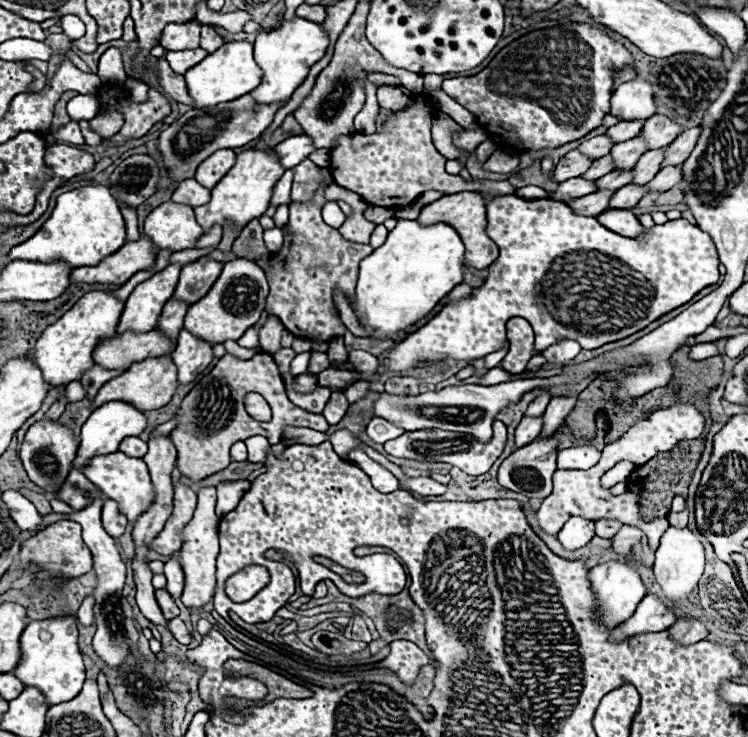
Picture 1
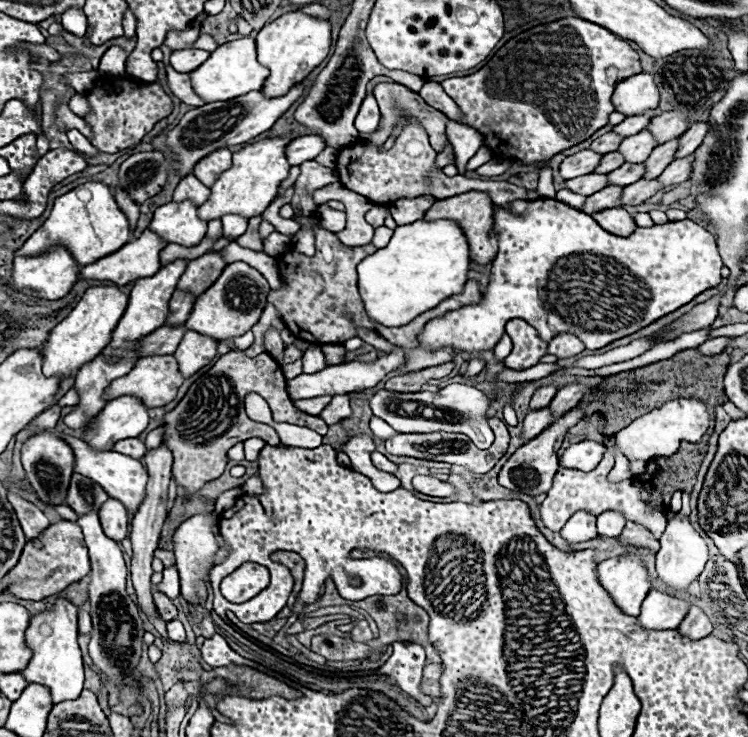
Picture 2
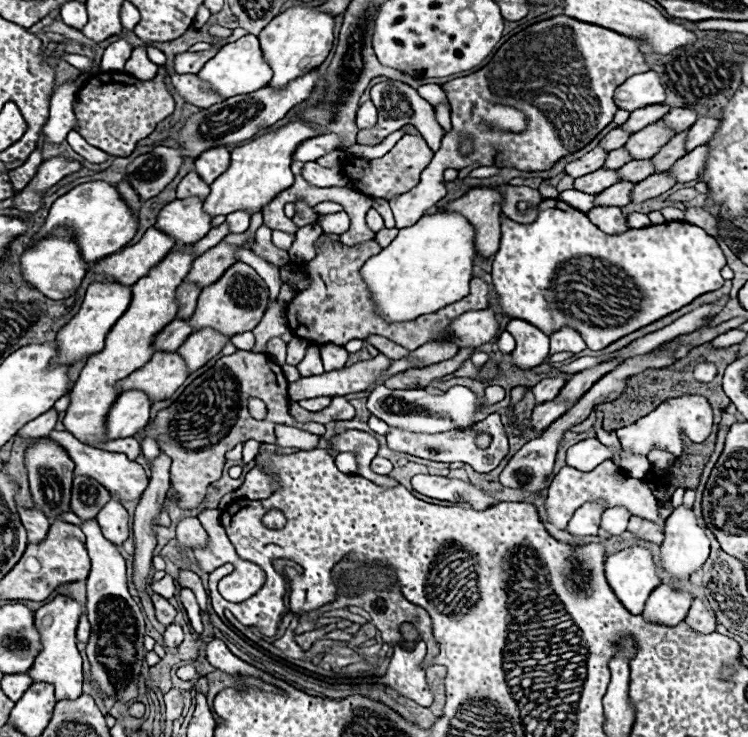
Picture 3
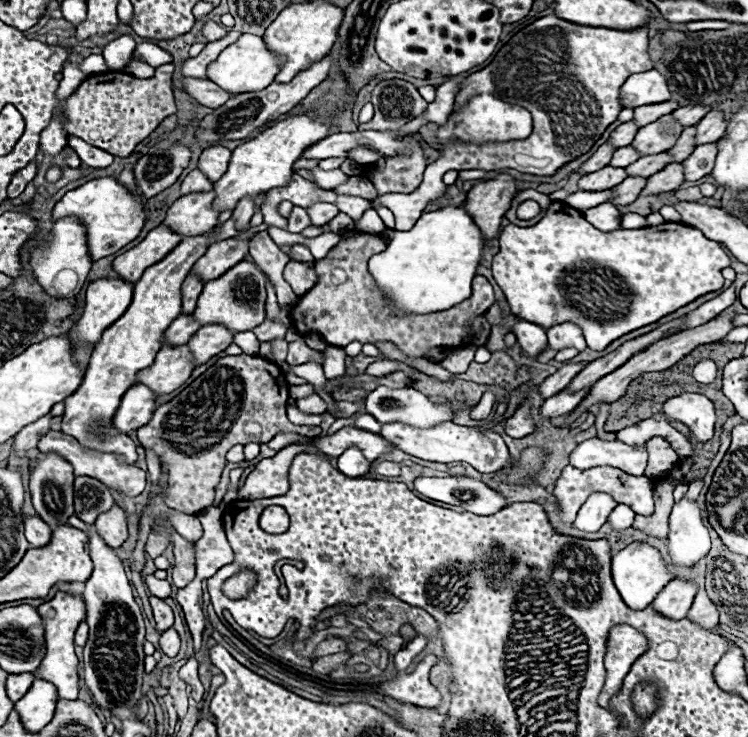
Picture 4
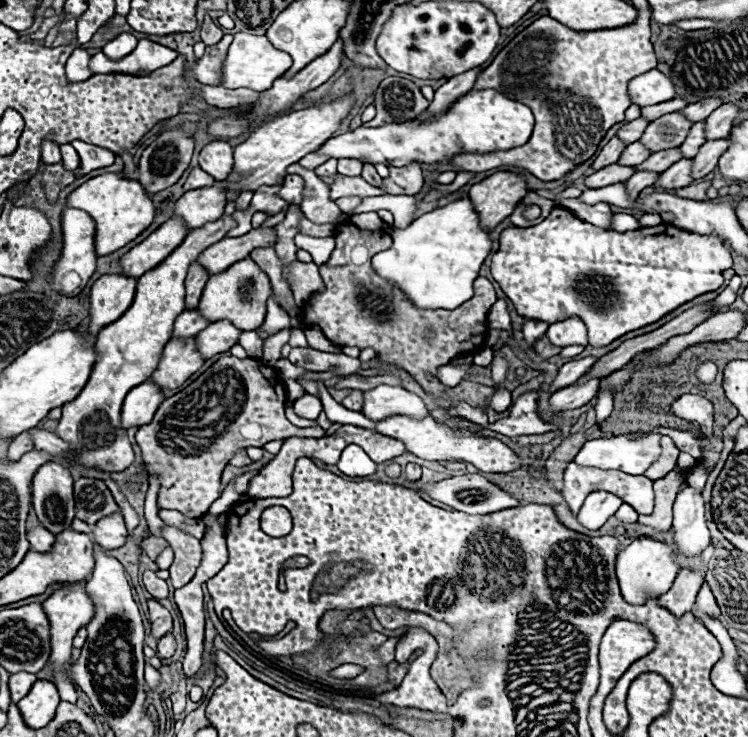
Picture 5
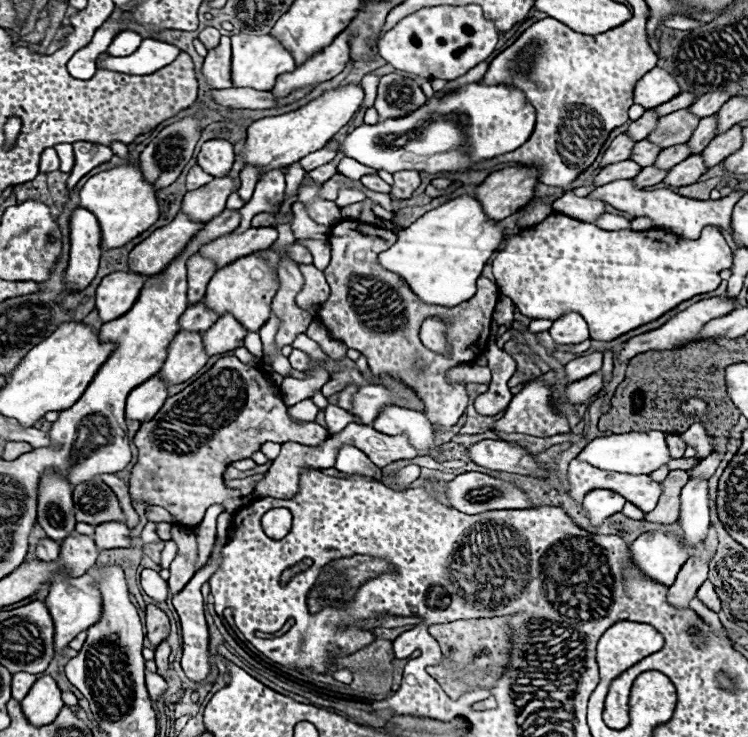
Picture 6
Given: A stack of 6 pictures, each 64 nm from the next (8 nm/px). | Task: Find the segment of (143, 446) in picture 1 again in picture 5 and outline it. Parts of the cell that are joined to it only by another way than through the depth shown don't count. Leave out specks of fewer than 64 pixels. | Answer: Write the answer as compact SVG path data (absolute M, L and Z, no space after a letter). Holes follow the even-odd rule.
M222 216L220 220L210 222L210 224L206 224L200 230L192 230L184 238L182 246L178 246L178 250L174 250L174 254L170 254L170 258L166 258L166 262L162 262L162 266L156 266L152 272L144 274L138 280L136 296L134 296L134 302L132 302L130 310L126 310L126 314L122 314L122 318L118 318L116 322L104 326L98 332L96 346L94 346L96 362L94 362L92 374L90 374L86 386L82 388L82 392L78 394L78 398L74 398L66 406L62 406L62 418L60 418L58 428L56 428L56 434L60 438L64 438L66 442L72 442L72 448L78 452L78 458L76 458L78 462L82 462L86 466L98 466L98 468L104 468L104 470L118 470L118 472L126 470L134 462L132 444L130 444L130 440L126 436L126 430L120 424L122 400L134 386L146 382L146 378L158 366L158 358L162 354L162 348L170 340L174 318L178 318L178 314L182 314L186 310L184 308L184 278L186 278L186 272L188 272L190 264L202 254L202 250L206 250L210 244L218 242L220 238L224 238L226 232L232 226L234 226L232 216Z

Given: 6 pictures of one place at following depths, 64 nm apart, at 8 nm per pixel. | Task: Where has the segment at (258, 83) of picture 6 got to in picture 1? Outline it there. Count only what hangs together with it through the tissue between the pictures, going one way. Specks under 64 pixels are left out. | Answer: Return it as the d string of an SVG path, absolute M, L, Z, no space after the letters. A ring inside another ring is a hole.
M246 40L224 44L222 48L208 54L202 62L192 66L184 74L188 92L192 98L192 108L216 106L222 102L236 100L236 98L248 94L250 90L254 90L254 86L258 86L260 78L262 78L262 70L258 68L258 64L252 58L252 44Z

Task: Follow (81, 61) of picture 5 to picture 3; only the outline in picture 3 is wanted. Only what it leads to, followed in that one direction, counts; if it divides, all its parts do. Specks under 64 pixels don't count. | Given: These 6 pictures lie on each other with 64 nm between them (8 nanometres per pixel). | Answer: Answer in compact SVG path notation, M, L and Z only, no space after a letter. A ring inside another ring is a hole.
M68 80L66 84L62 84L52 94L50 118L48 118L48 124L42 130L44 140L60 144L66 138L66 134L76 126L78 120L76 120L74 110L72 110L72 102L76 98L76 90L78 90L78 86L74 84L74 80Z

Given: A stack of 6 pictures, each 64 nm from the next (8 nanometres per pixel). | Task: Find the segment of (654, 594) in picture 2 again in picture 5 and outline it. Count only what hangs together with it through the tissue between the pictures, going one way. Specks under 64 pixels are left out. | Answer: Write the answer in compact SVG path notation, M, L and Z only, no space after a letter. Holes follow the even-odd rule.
M682 568L678 572L672 588L658 598L660 606L666 608L666 610L672 610L674 616L682 616L682 614L690 612L692 606L694 606L696 594L698 594L698 590L702 586L702 582L704 582L702 574L690 572L688 568Z

